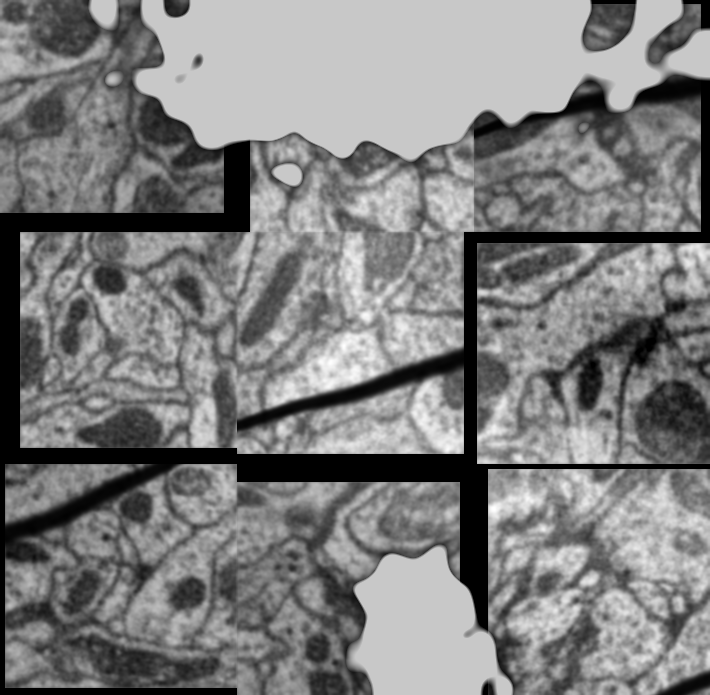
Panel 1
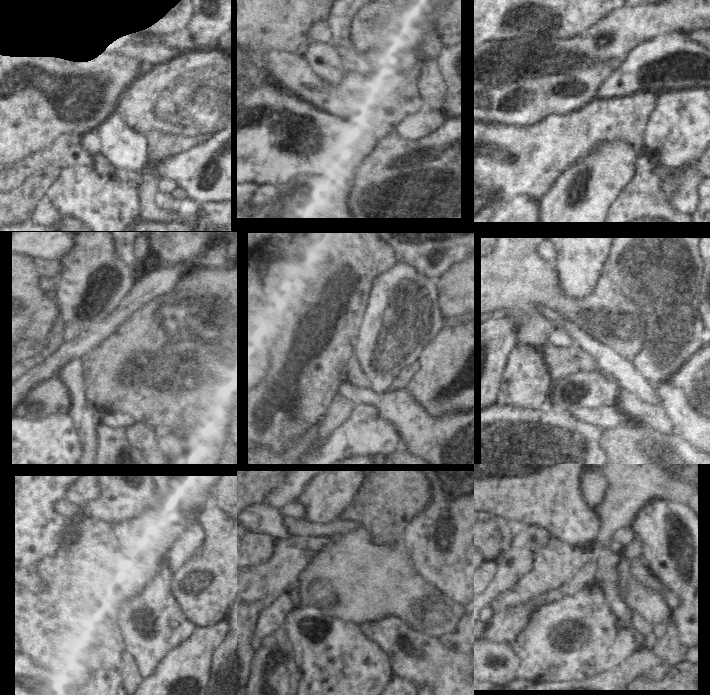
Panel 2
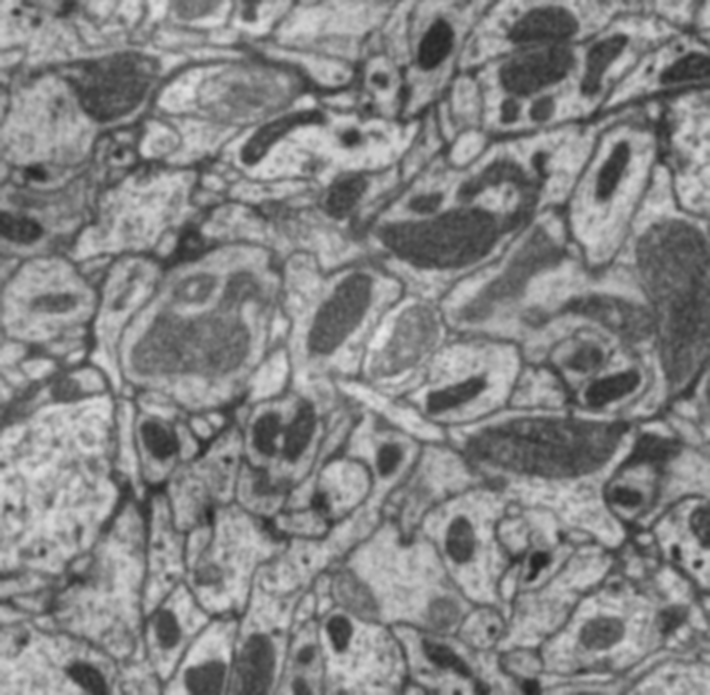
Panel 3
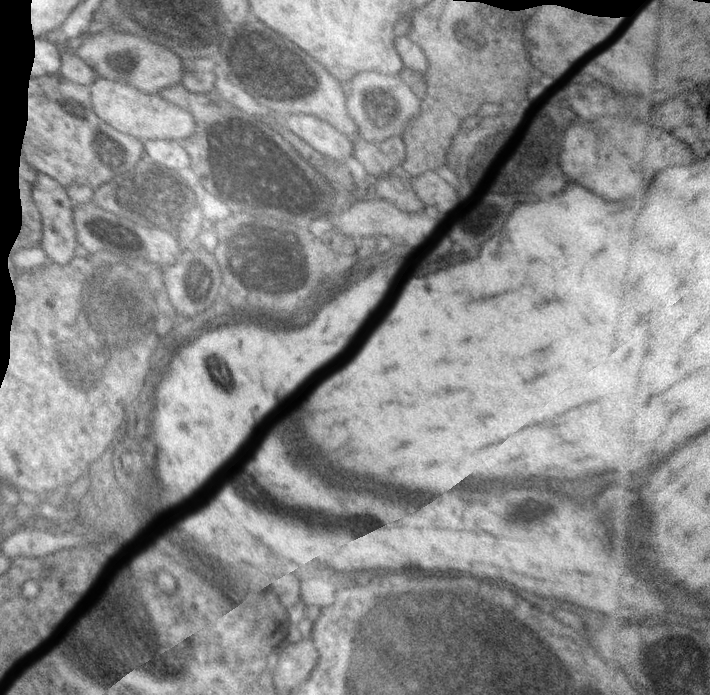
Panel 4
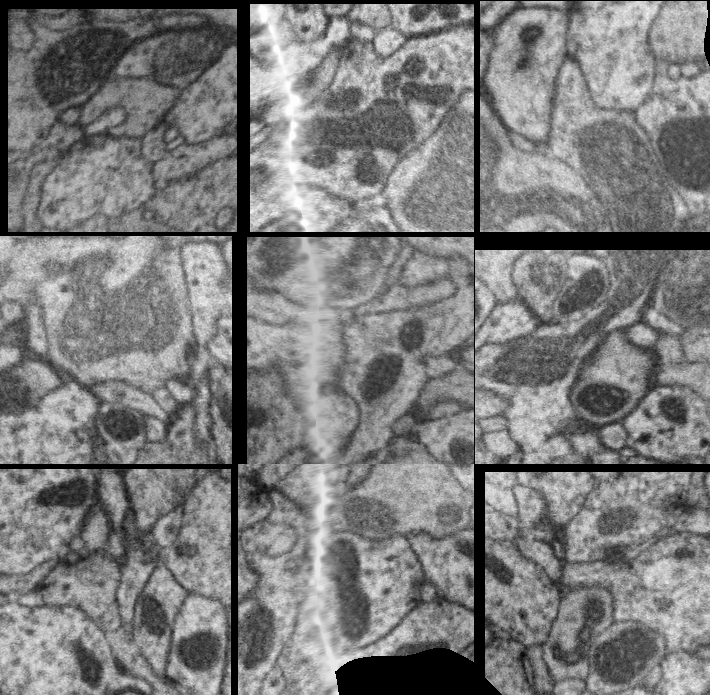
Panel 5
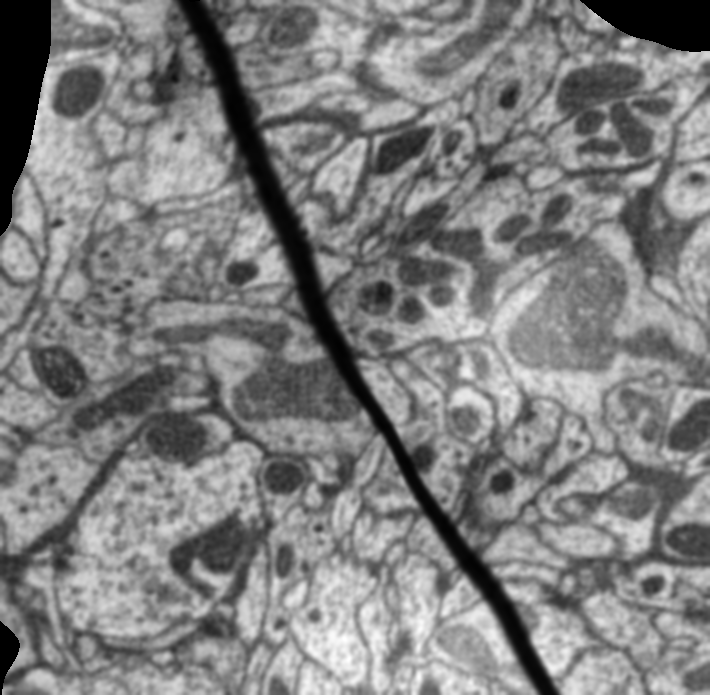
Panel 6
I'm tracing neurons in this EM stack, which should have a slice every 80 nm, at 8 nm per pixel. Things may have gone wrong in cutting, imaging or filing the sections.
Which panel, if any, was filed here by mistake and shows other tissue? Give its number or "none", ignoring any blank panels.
4

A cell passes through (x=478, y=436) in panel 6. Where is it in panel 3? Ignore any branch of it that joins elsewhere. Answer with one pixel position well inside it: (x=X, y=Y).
(x=413, y=328)

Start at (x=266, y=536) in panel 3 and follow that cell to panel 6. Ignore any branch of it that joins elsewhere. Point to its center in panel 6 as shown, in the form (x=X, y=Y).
(x=327, y=625)

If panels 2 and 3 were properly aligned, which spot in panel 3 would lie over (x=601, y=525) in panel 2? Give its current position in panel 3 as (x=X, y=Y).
(x=630, y=526)

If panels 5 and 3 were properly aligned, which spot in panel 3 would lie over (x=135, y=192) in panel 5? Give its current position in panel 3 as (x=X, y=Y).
(x=204, y=221)

